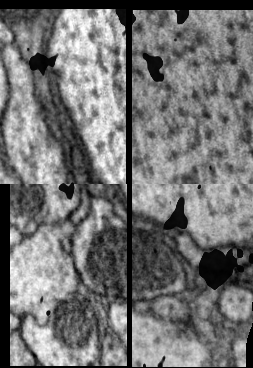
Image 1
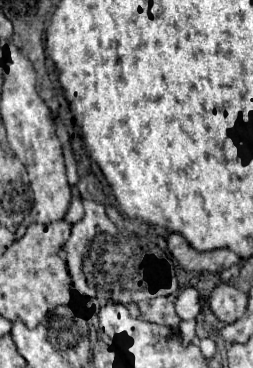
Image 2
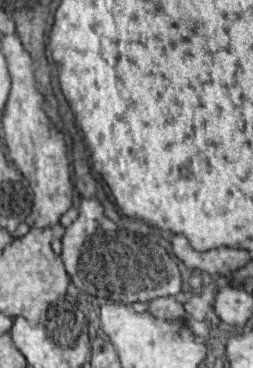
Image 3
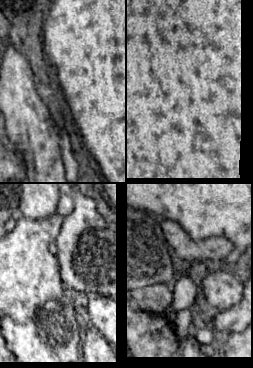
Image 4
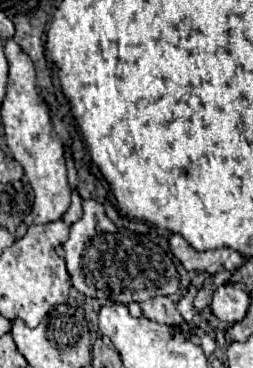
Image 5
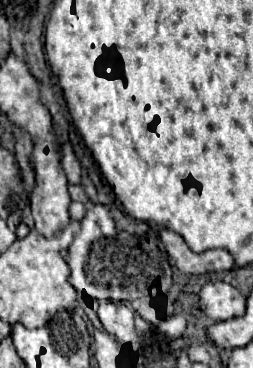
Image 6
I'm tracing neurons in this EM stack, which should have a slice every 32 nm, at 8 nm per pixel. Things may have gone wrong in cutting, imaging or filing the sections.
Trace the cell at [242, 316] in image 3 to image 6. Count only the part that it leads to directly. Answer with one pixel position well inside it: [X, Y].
[221, 301]

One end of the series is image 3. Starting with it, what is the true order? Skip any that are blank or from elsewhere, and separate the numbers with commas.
3, 1, 5, 2, 4, 6

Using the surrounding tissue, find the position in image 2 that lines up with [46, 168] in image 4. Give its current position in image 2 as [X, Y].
[48, 171]

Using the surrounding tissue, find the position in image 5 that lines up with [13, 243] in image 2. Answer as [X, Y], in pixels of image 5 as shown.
[13, 243]

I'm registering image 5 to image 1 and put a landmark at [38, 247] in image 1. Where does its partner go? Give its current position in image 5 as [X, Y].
[29, 249]

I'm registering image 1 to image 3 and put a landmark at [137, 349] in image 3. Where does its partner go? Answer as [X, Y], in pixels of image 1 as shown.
[142, 347]

